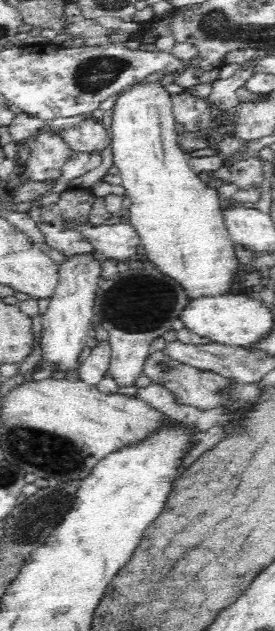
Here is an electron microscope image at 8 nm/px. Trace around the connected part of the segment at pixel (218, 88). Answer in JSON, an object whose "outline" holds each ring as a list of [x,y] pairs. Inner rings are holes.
{"outline":[[[259,60],[251,61],[249,64],[244,64],[242,69],[239,69],[232,77],[228,79],[218,80],[212,84],[212,93],[206,97],[211,107],[218,107],[231,111],[235,109],[239,103],[237,89],[241,88],[253,75],[254,68]]]}

